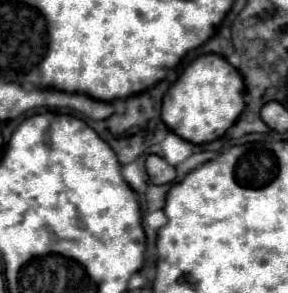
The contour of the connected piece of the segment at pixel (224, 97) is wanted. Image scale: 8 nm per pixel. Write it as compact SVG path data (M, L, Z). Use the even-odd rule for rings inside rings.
M205 54L189 64L181 78L167 90L161 101L161 118L171 132L193 144L213 142L221 138L243 112L245 100L241 92L245 92L241 74L223 56Z

